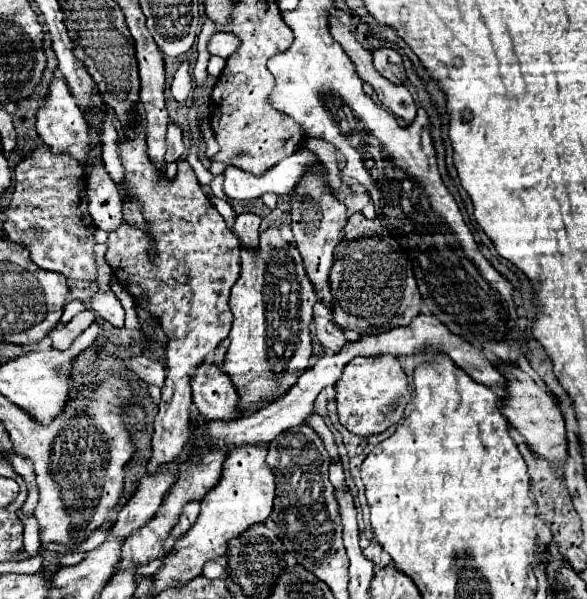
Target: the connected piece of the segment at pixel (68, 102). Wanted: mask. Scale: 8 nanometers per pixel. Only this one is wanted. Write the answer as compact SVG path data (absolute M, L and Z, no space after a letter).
M54 75L52 81L50 81L50 87L48 87L48 95L42 99L42 105L38 107L36 111L36 131L40 135L40 139L50 147L50 149L56 149L56 151L68 151L72 157L76 157L78 161L84 161L86 159L86 153L88 153L88 143L90 143L90 137L88 137L88 125L82 117L82 111L78 109L70 89L68 89L68 83L64 81L62 75Z

